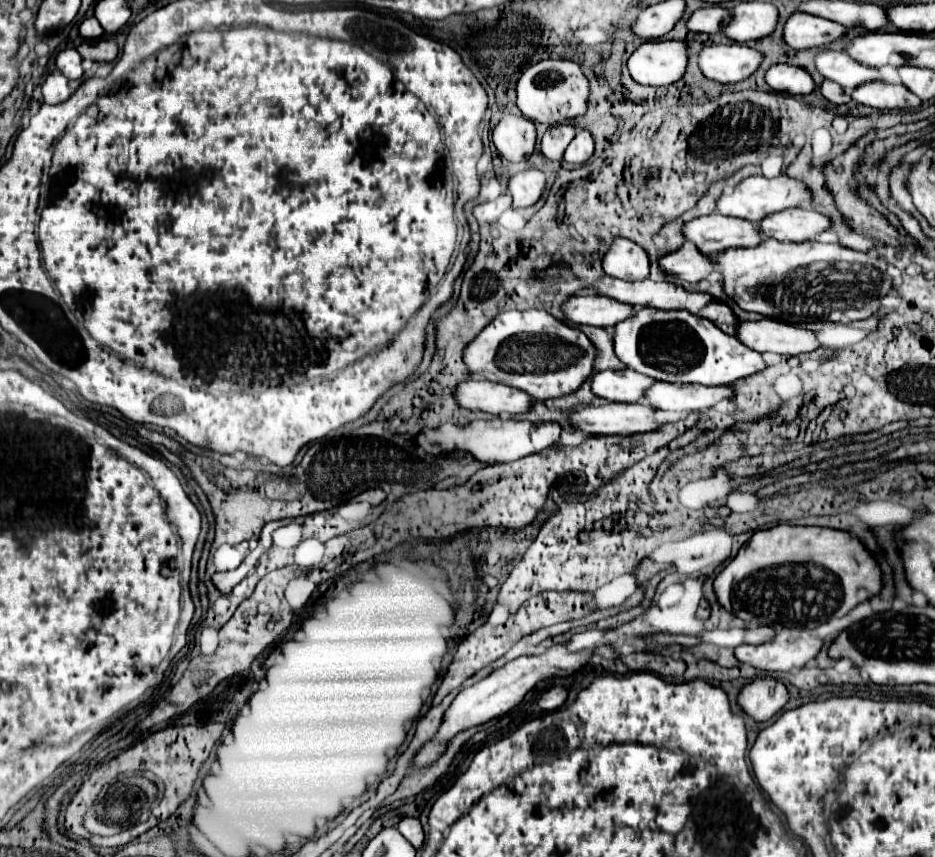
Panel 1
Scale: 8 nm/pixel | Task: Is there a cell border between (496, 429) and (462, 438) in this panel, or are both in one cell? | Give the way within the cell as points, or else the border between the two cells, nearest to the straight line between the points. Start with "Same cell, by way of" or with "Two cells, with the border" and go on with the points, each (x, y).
Same cell, by way of (480, 440)

